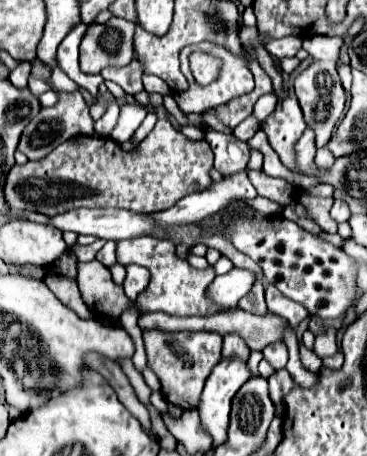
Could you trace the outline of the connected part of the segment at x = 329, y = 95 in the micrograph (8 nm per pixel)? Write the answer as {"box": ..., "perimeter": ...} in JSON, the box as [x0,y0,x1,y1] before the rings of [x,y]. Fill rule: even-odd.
{"box":[294,36,346,147],"perimeter":[[[312,36],[302,41],[302,48],[305,49],[313,59],[312,65],[306,67],[296,79],[294,79],[294,89],[296,89],[296,97],[300,101],[302,113],[304,113],[304,121],[306,125],[316,133],[316,147],[324,147],[330,141],[332,129],[338,123],[342,111],[344,111],[344,103],[346,103],[346,91],[342,87],[342,81],[336,73],[336,63],[340,57],[340,49],[344,45],[344,41],[340,37]],[[328,53],[328,55],[326,55]],[[320,73],[322,73],[322,89],[320,89]]]}

